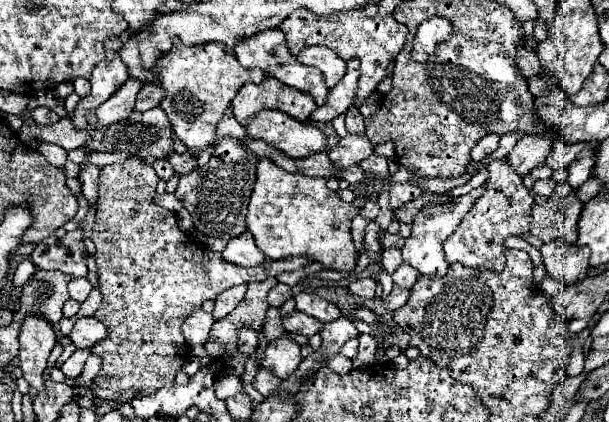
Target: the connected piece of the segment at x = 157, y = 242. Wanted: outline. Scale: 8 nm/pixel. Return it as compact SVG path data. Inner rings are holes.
M128 157L122 163L104 165L100 169L100 187L96 203L96 219L92 227L92 241L96 245L96 267L98 267L98 289L102 293L102 305L94 313L108 327L108 337L92 347L92 353L102 359L102 369L94 379L96 387L112 391L136 391L136 395L150 395L164 385L172 385L176 373L188 359L186 341L182 337L182 321L196 309L202 307L206 299L216 299L218 293L240 283L262 281L266 277L276 277L282 271L296 271L310 261L306 257L290 259L264 259L256 267L238 267L220 257L220 253L210 251L206 245L192 241L184 231L180 231L176 215L154 203L156 185L160 177L152 165L144 163L140 157Z

